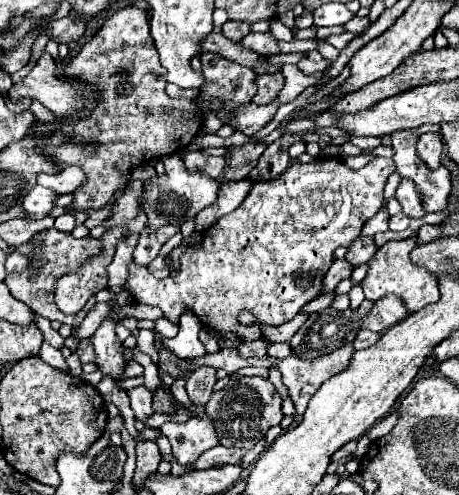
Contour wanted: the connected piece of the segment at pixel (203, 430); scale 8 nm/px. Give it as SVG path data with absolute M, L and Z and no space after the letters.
M191 418L185 424L165 422L159 430L171 442L175 460L185 468L191 468L205 450L219 444L209 418Z

